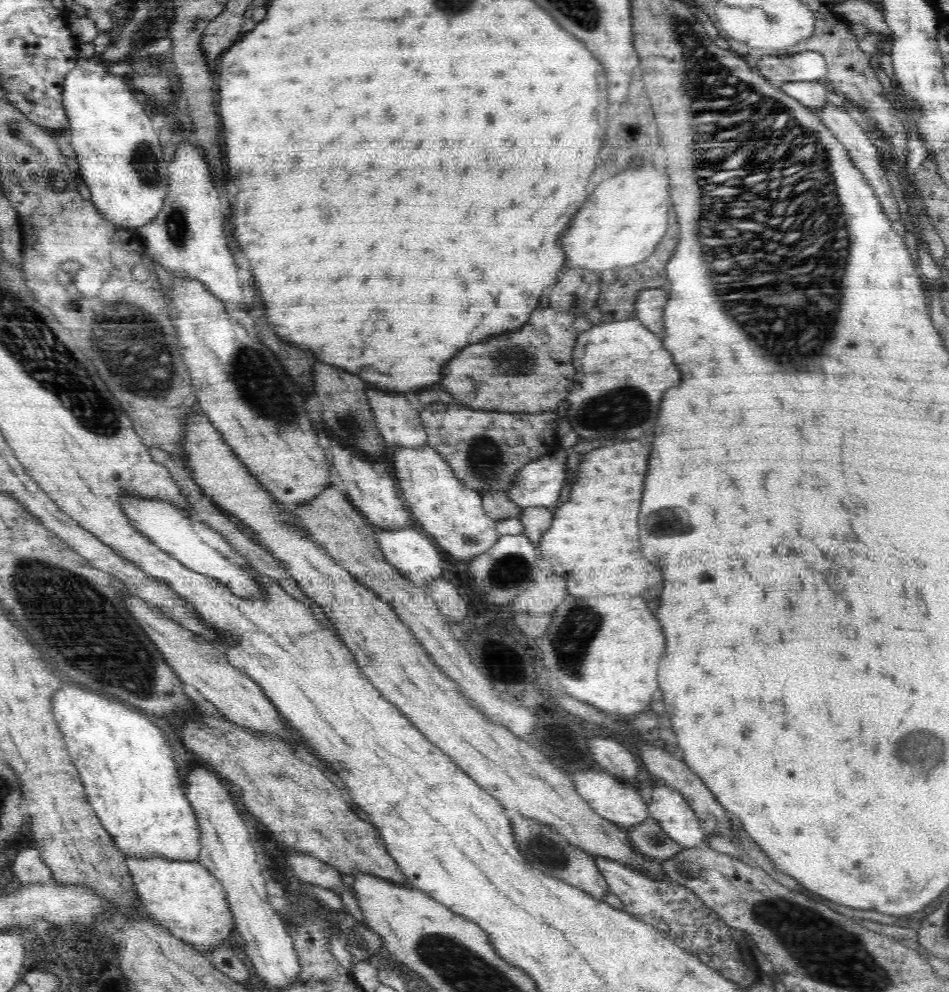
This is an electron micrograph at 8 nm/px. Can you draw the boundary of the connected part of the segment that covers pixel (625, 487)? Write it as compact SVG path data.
M624 440L608 448L592 450L580 462L570 500L555 510L552 525L535 546L553 573L566 580L570 596L586 598L596 594L596 598L629 598L629 592L636 596L662 580L660 570L642 556L638 542L640 530L636 520L642 484L648 472L648 456L648 442Z

